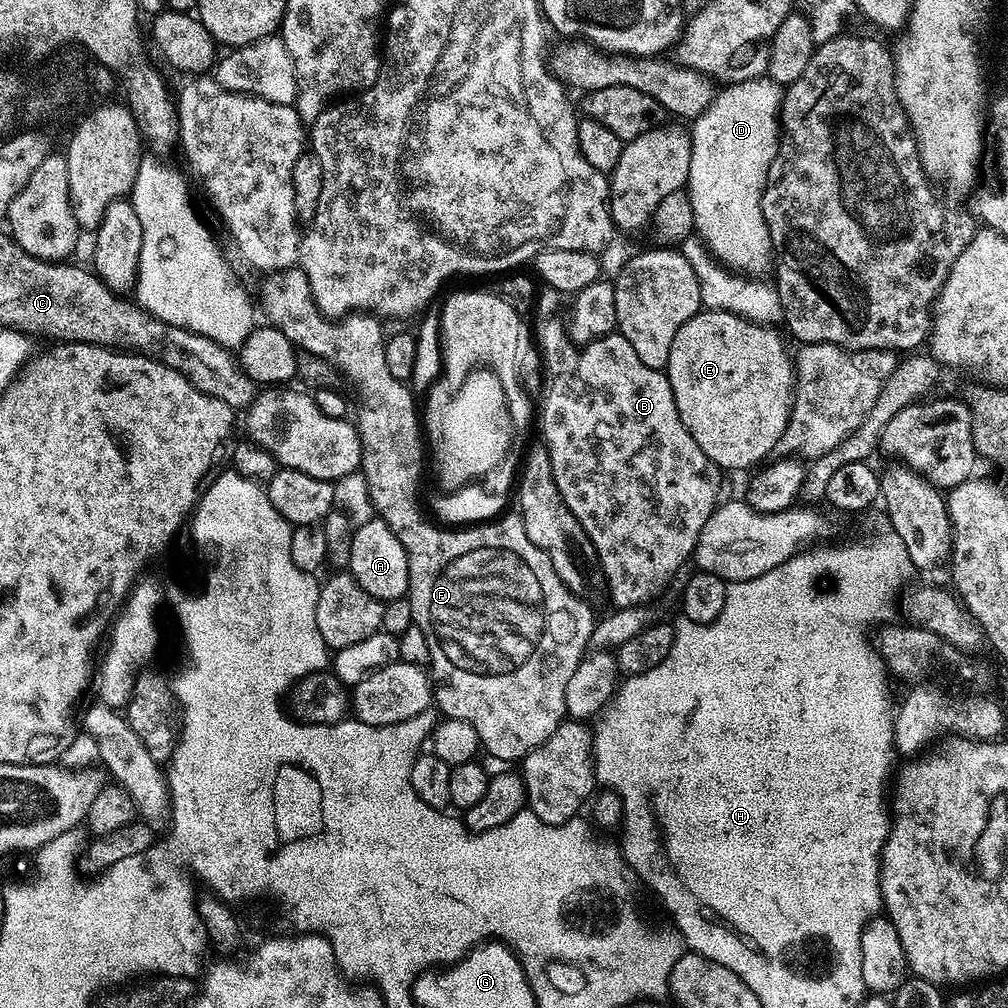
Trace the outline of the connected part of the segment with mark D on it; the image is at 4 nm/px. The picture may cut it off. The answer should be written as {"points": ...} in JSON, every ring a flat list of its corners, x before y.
{"points":[[771,78,737,80,713,95,707,110,695,117,691,125,692,153,686,191,693,206,693,222,699,239,719,263,744,274,760,272,774,256,774,232,764,217,760,203,764,197,764,183,780,147,782,123,782,88]]}

